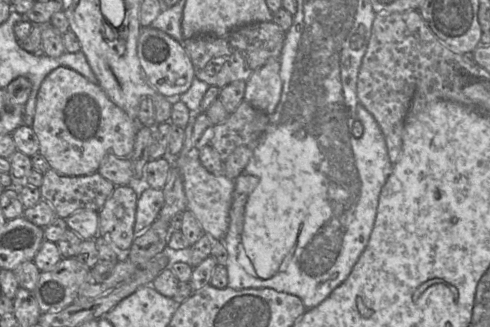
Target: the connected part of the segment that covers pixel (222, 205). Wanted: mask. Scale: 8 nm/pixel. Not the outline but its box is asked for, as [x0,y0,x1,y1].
[171,148,234,241]

